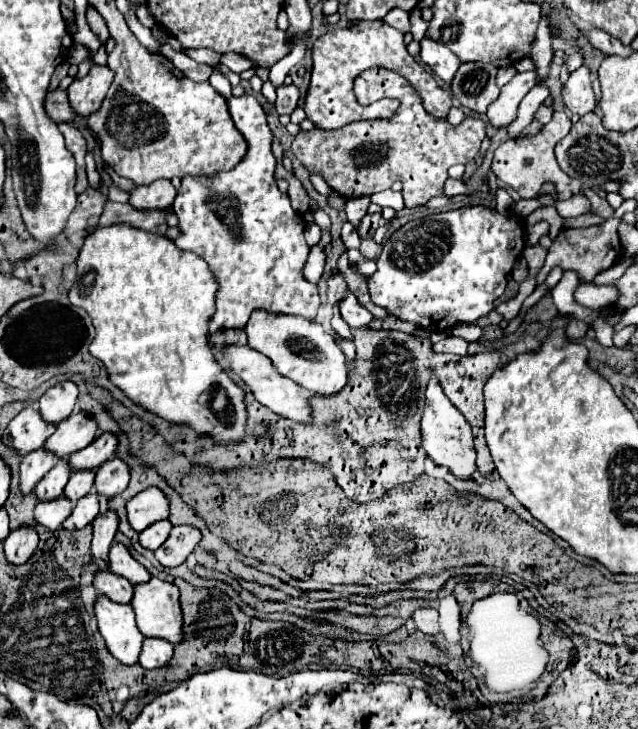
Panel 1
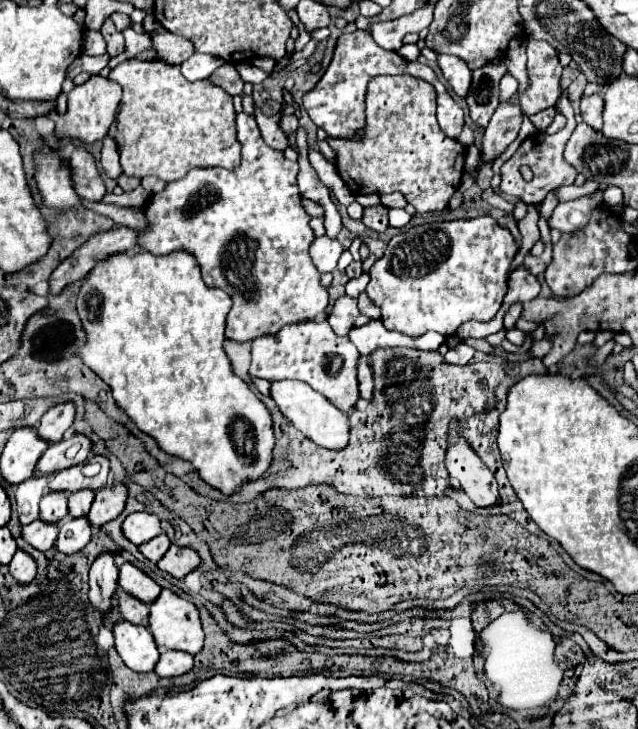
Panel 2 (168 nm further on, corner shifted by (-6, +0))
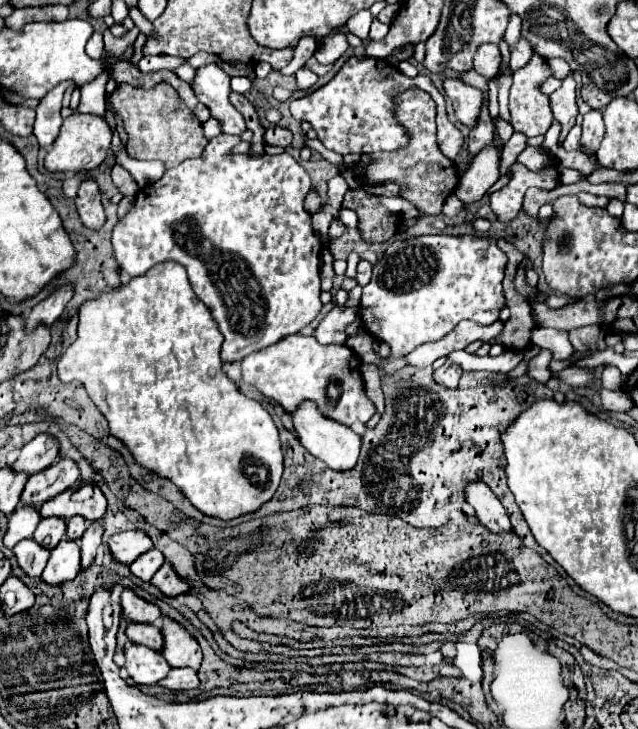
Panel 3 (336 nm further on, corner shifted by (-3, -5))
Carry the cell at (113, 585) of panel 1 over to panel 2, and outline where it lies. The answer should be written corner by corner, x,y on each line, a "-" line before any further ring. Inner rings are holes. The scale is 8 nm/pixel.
133,597
119,601
119,611
121,617
133,625
141,625
141,627
149,625
149,607
143,605
141,601
135,601

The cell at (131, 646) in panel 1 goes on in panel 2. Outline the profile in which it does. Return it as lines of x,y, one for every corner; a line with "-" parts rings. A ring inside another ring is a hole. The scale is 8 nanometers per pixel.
121,621
115,625
113,633
115,633
115,649
129,669
137,673
149,673
155,669
159,661
159,649
149,629

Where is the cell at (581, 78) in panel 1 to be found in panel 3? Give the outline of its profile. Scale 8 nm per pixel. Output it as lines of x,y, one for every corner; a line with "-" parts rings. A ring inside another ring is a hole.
592,110
584,114
582,122
582,144
590,150
598,150
602,138
604,138
604,122
602,122
602,112

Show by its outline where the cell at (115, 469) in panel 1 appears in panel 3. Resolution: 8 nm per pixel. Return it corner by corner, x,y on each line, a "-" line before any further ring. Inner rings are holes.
90,522
88,530
82,534
80,538
80,550
82,550
82,568
90,566
94,562
96,550
102,544
102,534
104,534
104,526
102,522

